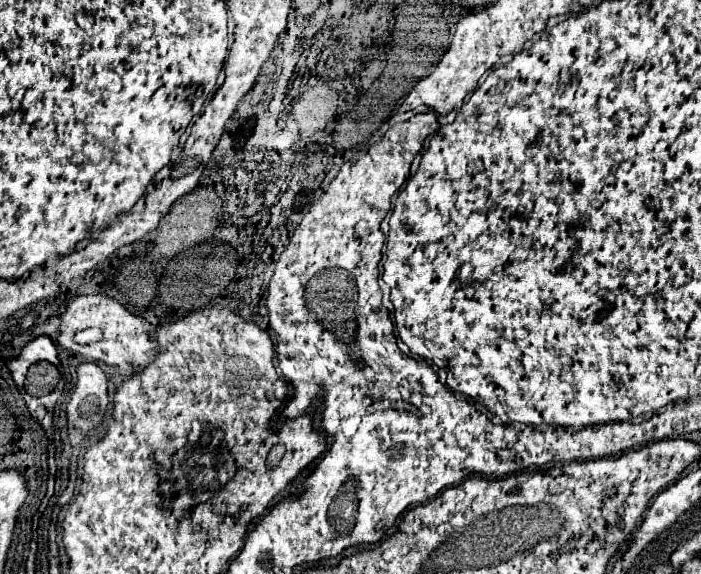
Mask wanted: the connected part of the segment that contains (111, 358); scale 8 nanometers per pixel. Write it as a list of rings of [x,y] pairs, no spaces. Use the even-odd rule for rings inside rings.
[[[80,295],[74,301],[70,301],[66,311],[60,315],[58,345],[84,355],[88,361],[102,361],[112,367],[140,367],[148,363],[148,355],[154,355],[152,343],[148,339],[148,329],[150,323],[146,323],[142,317],[132,315],[130,311],[126,311],[124,305],[108,299],[106,295]],[[90,327],[98,327],[102,331],[102,339],[98,343],[86,345],[74,343],[74,335]]]

